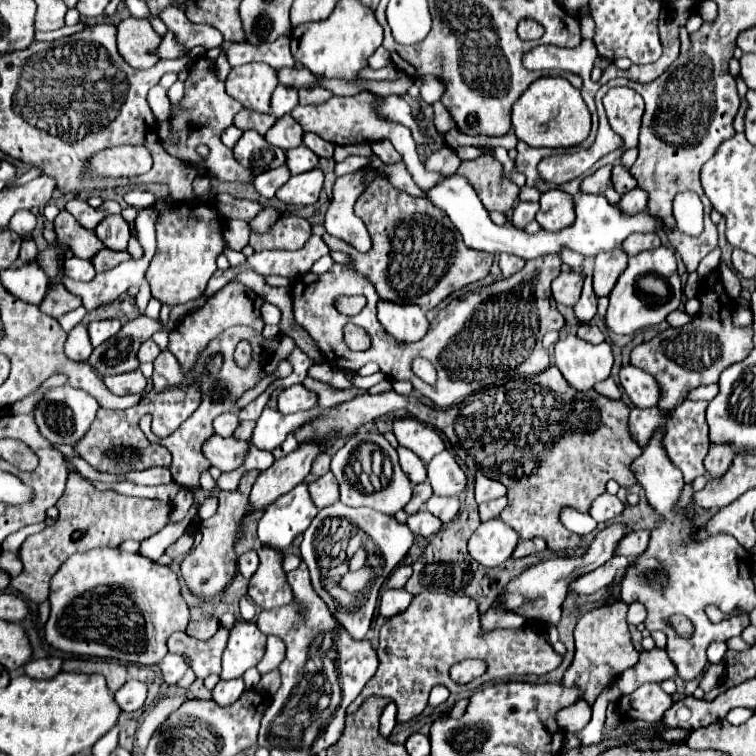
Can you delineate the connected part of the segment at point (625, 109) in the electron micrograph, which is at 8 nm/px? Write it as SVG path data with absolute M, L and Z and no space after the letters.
M612 87L604 95L610 127L624 139L624 147L636 147L644 113L644 99L630 87Z

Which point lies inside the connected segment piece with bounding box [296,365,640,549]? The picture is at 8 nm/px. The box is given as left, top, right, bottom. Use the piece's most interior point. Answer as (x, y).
(553, 446)

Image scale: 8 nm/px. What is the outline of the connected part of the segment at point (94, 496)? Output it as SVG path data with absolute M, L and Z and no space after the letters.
M66 459L66 467L68 467L68 483L66 483L66 491L64 495L58 499L56 507L60 511L58 521L52 527L46 527L42 533L36 535L28 535L26 541L20 547L20 559L22 559L22 573L18 577L14 577L10 581L10 585L22 593L26 599L34 601L34 603L44 603L48 599L48 579L54 575L54 571L74 553L80 551L90 551L90 549L98 549L98 547L118 547L122 541L126 539L134 539L134 541L142 541L154 533L158 533L172 515L172 505L158 501L158 499L138 499L138 497L126 497L120 495L116 491L100 491L96 489L92 483L88 483L74 467L72 463Z

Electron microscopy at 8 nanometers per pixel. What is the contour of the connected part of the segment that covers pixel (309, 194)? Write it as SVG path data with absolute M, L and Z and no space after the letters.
M310 169L308 173L300 173L288 179L284 187L276 193L276 197L282 203L292 203L292 205L310 205L318 201L320 189L322 189L322 169Z

